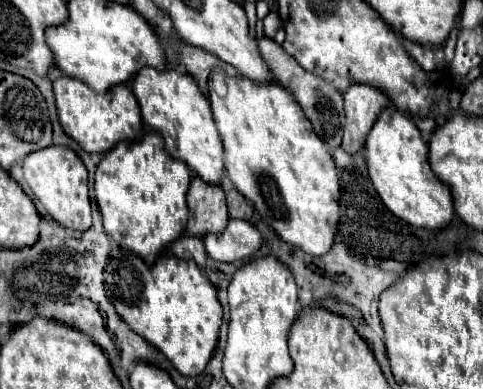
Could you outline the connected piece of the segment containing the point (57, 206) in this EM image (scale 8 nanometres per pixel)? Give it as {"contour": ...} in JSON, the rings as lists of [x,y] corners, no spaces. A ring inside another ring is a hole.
{"contour":[[[47,146],[39,152],[27,154],[23,160],[23,174],[39,198],[43,208],[57,220],[61,226],[69,230],[85,232],[91,226],[91,200],[89,200],[89,186],[87,186],[87,168],[81,158],[69,146]]]}

